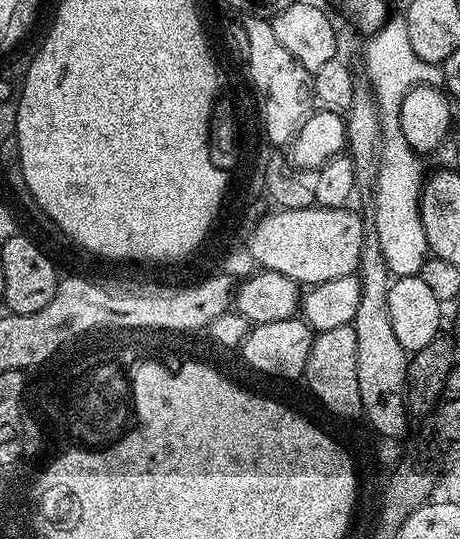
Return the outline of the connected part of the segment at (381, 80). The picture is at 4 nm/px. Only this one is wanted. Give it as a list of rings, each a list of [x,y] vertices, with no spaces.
[[[401,16],[386,18],[385,25],[368,35],[365,47],[361,50],[361,58],[365,61],[367,85],[373,92],[377,102],[377,115],[381,117],[381,163],[377,185],[371,191],[373,197],[372,229],[377,231],[379,244],[383,248],[383,256],[389,265],[390,275],[397,278],[412,278],[420,275],[421,266],[430,257],[427,236],[421,223],[421,187],[423,173],[418,155],[407,144],[401,131],[399,108],[403,96],[409,87],[418,84],[437,86],[442,81],[441,66],[427,64],[427,60],[419,60],[411,48],[411,40],[407,40],[405,20]]]

